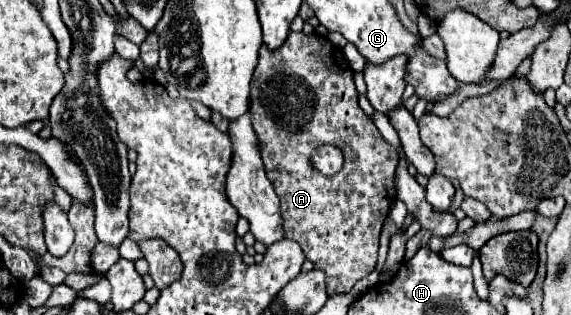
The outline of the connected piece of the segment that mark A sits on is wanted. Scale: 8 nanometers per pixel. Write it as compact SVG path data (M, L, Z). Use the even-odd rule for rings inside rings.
M289 33L287 41L275 49L275 51L269 51L267 45L263 43L261 49L259 49L259 63L257 63L257 69L253 73L253 81L251 81L251 105L249 105L249 113L251 113L251 125L253 125L253 131L257 135L257 141L259 141L259 147L261 147L261 159L263 159L263 165L265 165L265 173L267 173L267 179L273 183L275 187L275 193L279 195L281 199L281 217L283 217L283 231L285 231L285 237L287 239L293 239L301 245L305 257L317 267L317 269L323 269L325 275L327 275L327 293L329 295L337 295L337 293L349 293L351 287L363 279L365 275L369 275L373 269L375 269L375 263L377 263L377 249L379 249L379 233L381 233L381 227L389 215L389 209L393 207L395 203L395 167L397 167L397 149L393 145L389 145L379 129L375 127L373 119L369 119L359 103L357 103L357 91L355 91L355 83L353 83L353 69L349 67L345 55L343 55L343 49L339 47L333 47L333 43L327 39L327 37L321 37L317 33L311 33L311 35L305 35L305 33ZM323 143L331 143L335 147L339 147L345 155L345 165L339 173L331 175L331 177L325 177L321 173L317 173L311 165L309 165L309 157L311 153L323 145Z

